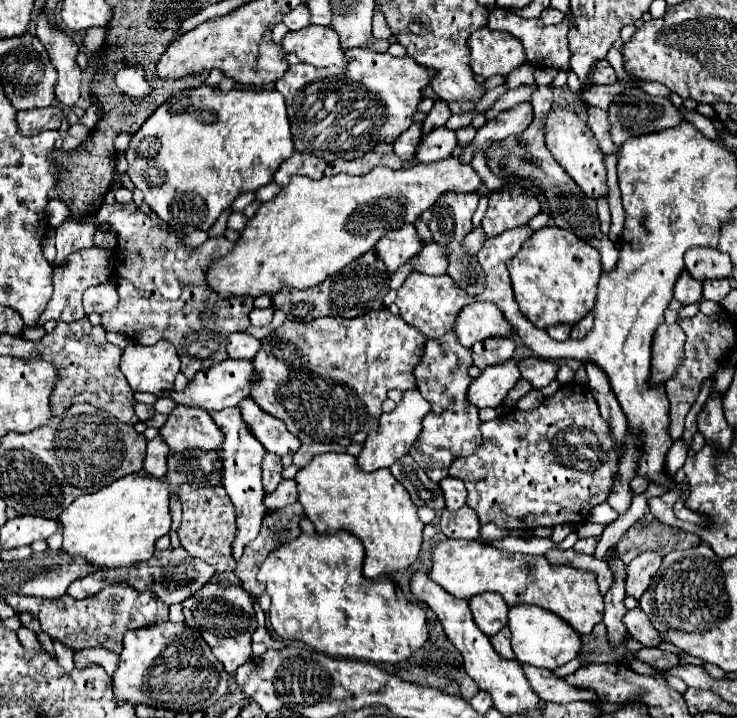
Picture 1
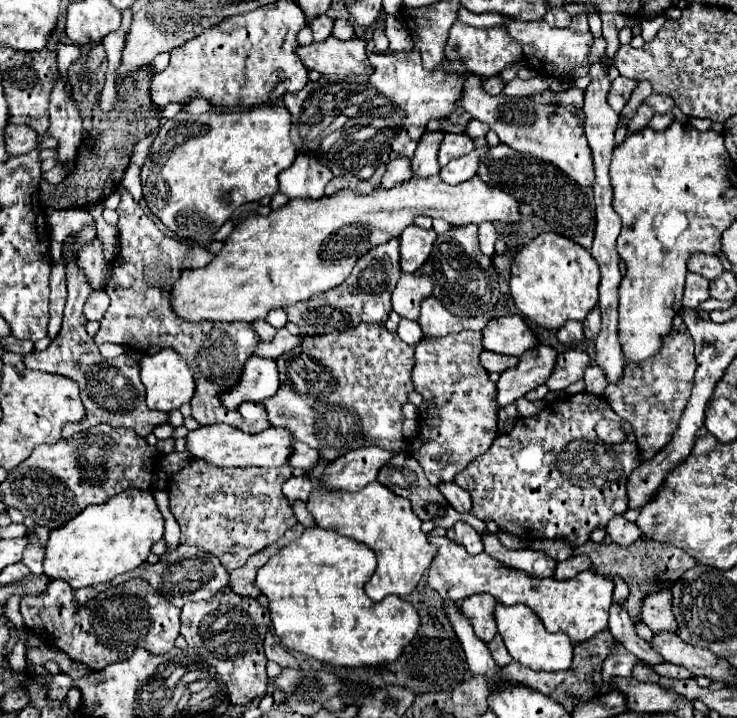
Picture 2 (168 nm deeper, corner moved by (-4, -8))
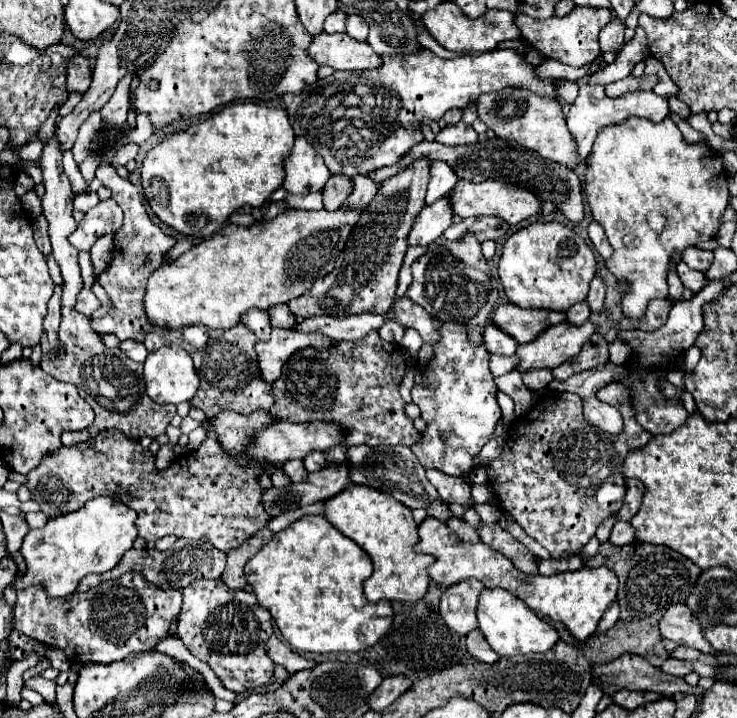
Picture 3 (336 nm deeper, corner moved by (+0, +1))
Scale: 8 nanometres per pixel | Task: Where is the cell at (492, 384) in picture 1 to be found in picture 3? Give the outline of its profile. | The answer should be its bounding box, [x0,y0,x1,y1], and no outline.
[516,321,596,371]

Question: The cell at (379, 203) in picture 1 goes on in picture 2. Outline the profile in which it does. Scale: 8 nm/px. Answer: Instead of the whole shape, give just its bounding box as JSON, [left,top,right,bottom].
[172,176,520,322]

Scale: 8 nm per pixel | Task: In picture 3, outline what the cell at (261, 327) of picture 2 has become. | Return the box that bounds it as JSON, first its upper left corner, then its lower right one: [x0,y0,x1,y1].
[240,309,270,341]

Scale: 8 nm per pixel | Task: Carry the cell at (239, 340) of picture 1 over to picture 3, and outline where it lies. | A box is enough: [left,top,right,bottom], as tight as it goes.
[296,311,396,341]

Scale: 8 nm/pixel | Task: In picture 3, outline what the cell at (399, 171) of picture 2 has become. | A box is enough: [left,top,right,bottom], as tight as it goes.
[342,175,378,209]

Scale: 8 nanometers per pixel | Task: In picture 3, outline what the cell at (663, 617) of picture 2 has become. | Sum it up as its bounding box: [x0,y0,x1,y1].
[660,603,712,653]

